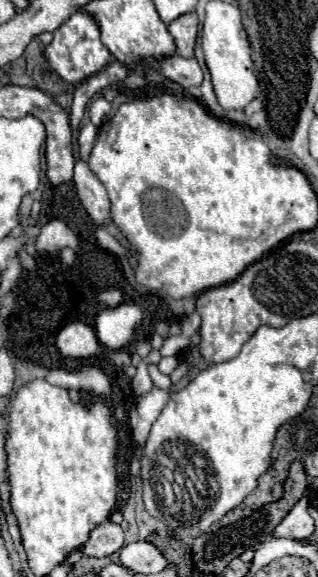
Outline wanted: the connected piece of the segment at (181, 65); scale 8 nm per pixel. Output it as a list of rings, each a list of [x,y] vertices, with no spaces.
[[[180,55],[166,57],[164,61],[160,61],[160,71],[164,73],[164,77],[172,77],[172,81],[176,81],[184,91],[190,87],[198,87],[204,79],[198,61]]]

